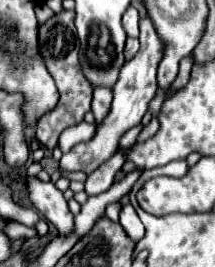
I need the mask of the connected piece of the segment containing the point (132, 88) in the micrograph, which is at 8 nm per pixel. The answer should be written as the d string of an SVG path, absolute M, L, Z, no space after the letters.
M149 18L141 20L139 40L141 40L139 52L131 60L127 60L123 64L119 80L113 86L113 102L111 102L109 114L97 124L97 132L95 132L95 136L89 142L75 144L67 154L63 154L63 158L59 160L61 170L77 170L77 172L91 174L105 160L109 160L113 154L117 154L121 136L129 128L141 124L141 118L147 112L149 102L153 100L153 96L157 92L157 64L161 60L161 48L163 48L163 44L161 44L161 40L159 40L159 36L157 36L157 32L155 32L155 28L153 28L153 24L151 24Z

